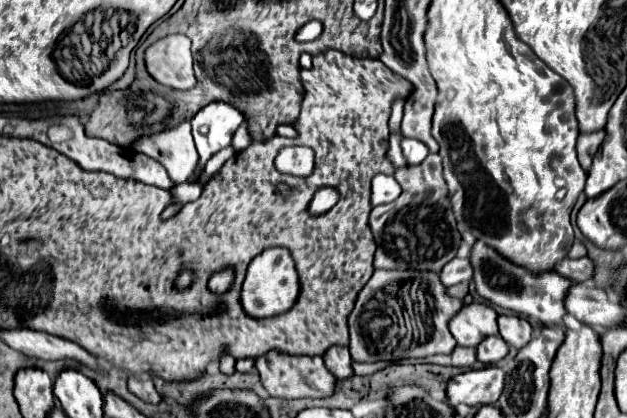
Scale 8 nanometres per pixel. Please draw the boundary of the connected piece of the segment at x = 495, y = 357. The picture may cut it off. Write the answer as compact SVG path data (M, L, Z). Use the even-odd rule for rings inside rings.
M487 337L477 347L477 361L485 363L485 365L495 365L497 361L501 361L507 355L507 351L509 351L509 347L501 337Z

